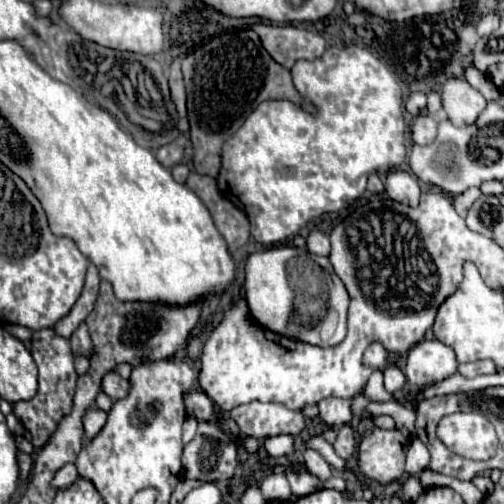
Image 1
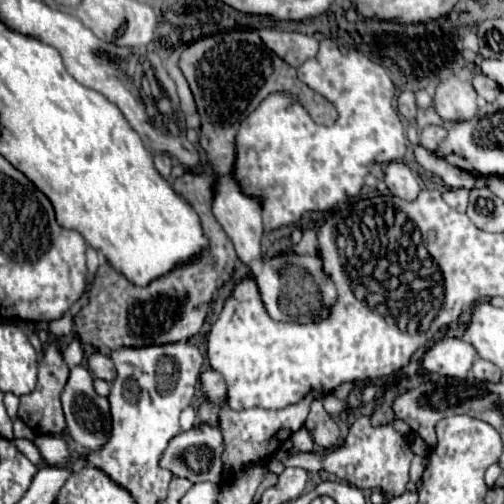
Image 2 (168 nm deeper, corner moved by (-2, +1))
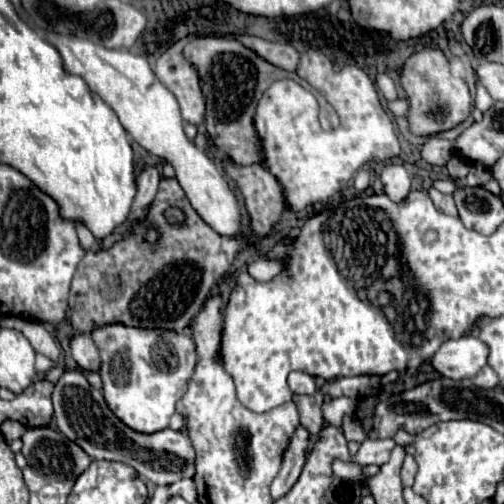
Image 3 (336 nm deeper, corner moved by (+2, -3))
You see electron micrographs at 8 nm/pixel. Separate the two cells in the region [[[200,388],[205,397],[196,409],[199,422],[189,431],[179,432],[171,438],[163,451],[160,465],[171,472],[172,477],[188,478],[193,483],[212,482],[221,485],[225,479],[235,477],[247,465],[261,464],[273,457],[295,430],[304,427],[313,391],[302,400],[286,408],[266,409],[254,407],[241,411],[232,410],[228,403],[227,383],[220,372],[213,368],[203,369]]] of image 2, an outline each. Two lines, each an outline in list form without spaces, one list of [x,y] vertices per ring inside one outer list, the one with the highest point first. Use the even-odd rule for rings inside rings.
[[[213,368],[203,369],[200,374],[200,388],[205,397],[199,408],[196,409],[200,423],[218,428],[223,436],[223,473],[225,479],[235,477],[238,472],[247,468],[247,465],[261,464],[273,457],[280,450],[287,439],[291,439],[295,430],[304,427],[307,421],[309,408],[312,404],[313,391],[307,393],[302,400],[290,404],[286,408],[266,409],[254,407],[241,411],[232,410],[228,403],[227,383],[220,372]]]
[[[198,422],[189,431],[179,432],[171,438],[163,451],[160,465],[171,472],[172,477],[188,478],[193,483],[212,482],[221,485],[225,481],[223,473],[223,436],[218,428]]]

